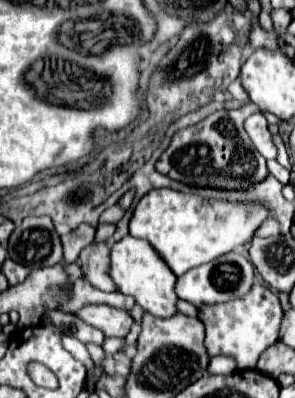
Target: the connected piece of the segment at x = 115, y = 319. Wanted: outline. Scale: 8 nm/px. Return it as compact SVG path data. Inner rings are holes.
M85 305L75 315L81 321L101 329L105 337L125 337L133 325L133 317L127 311L109 305Z

